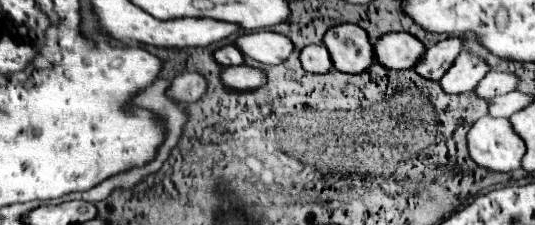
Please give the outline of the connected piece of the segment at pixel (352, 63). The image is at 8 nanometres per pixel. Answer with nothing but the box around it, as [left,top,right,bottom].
[322,24,374,74]

